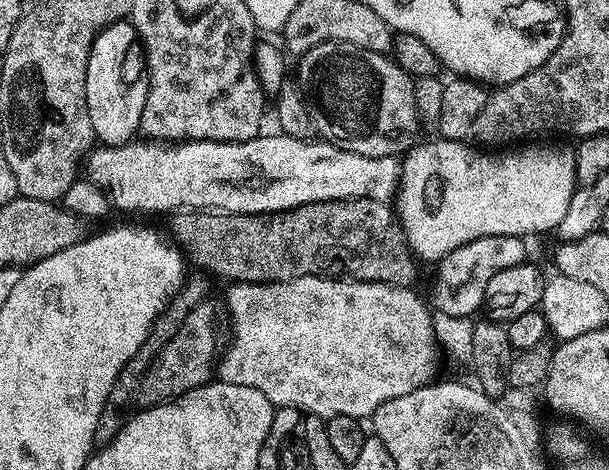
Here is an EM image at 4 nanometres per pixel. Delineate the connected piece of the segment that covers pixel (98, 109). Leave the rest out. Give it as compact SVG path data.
M131 20L116 21L107 25L94 39L86 63L86 107L90 111L92 136L101 146L126 145L137 136L142 119L142 107L148 94L148 79L144 64L144 46L132 26Z

